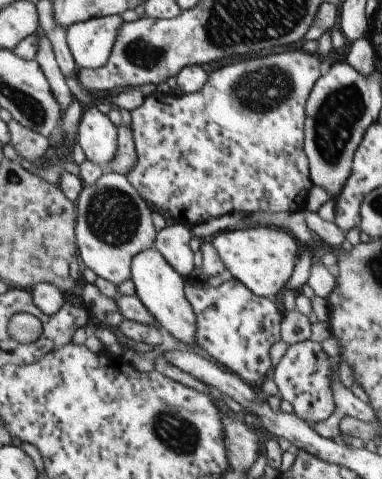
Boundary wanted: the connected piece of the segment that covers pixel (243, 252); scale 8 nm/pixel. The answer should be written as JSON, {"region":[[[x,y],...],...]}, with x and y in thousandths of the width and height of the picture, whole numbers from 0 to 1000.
{"region":[[[628,470],[573,484],[552,505],[610,580],[686,620],[717,622],[749,601],[788,534],[783,505],[772,495],[757,493],[757,484],[730,480],[730,474],[670,470],[668,476],[652,476]]]}

